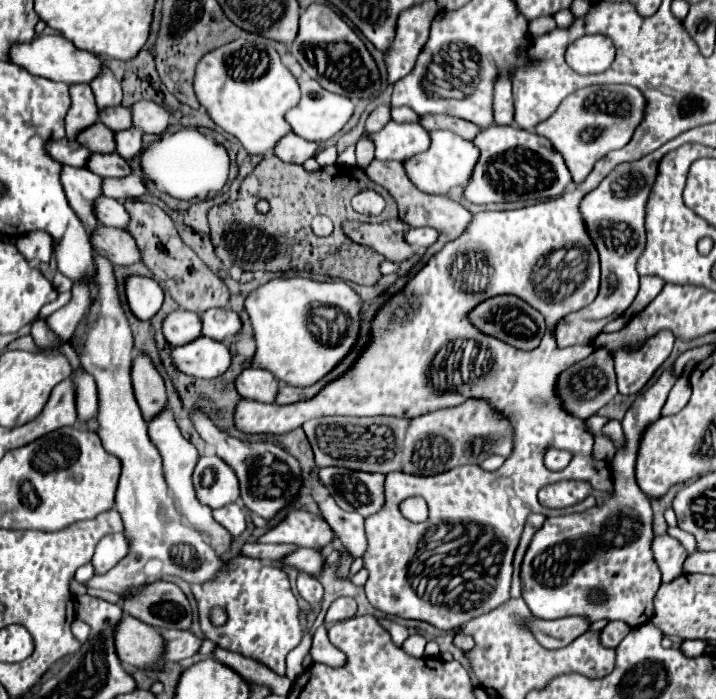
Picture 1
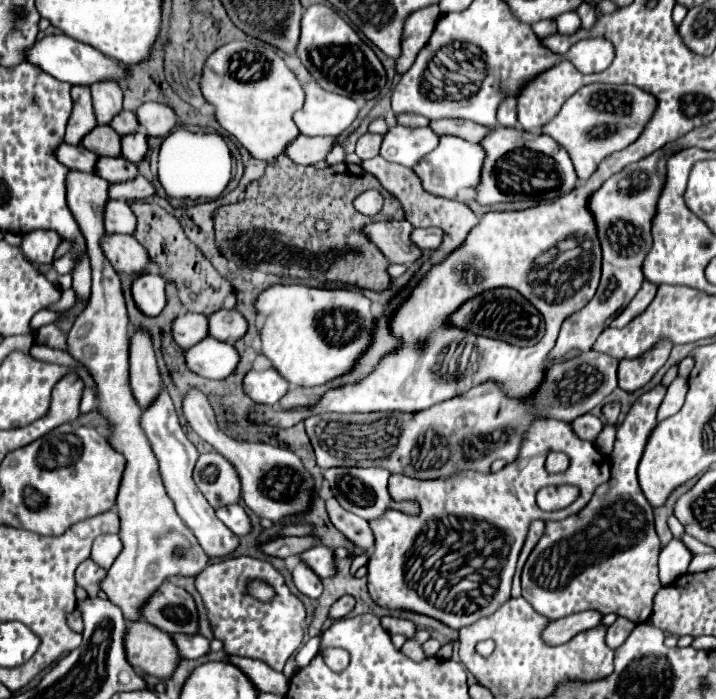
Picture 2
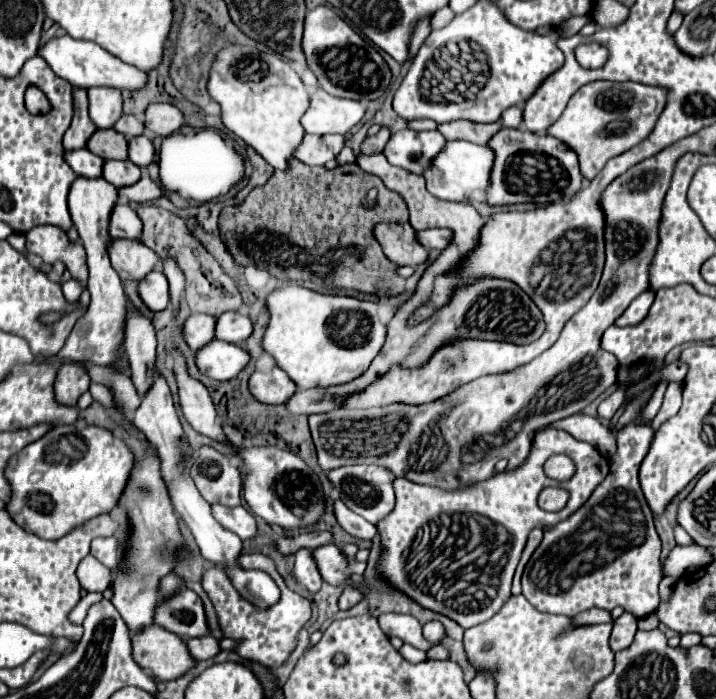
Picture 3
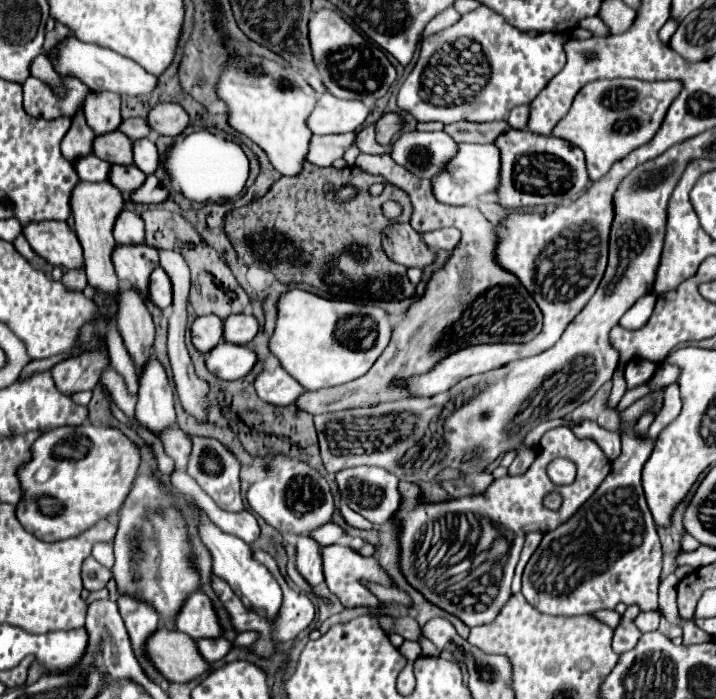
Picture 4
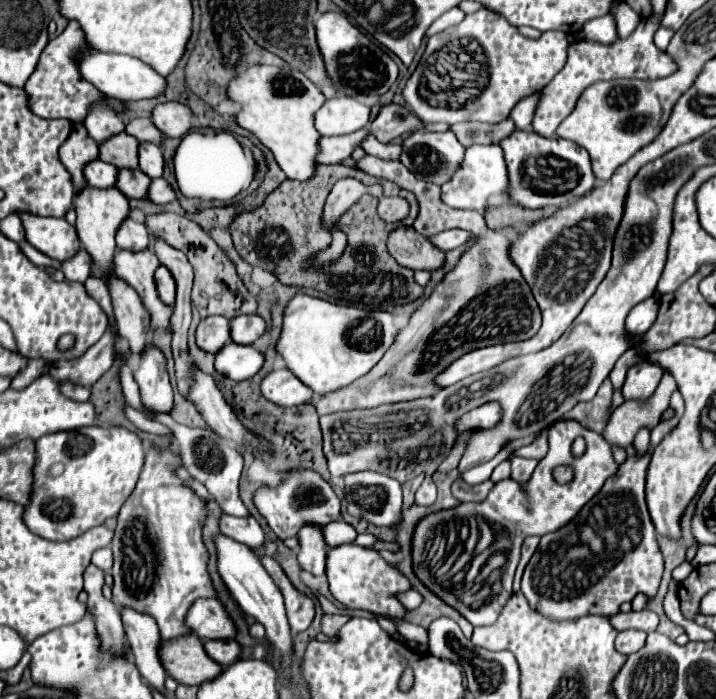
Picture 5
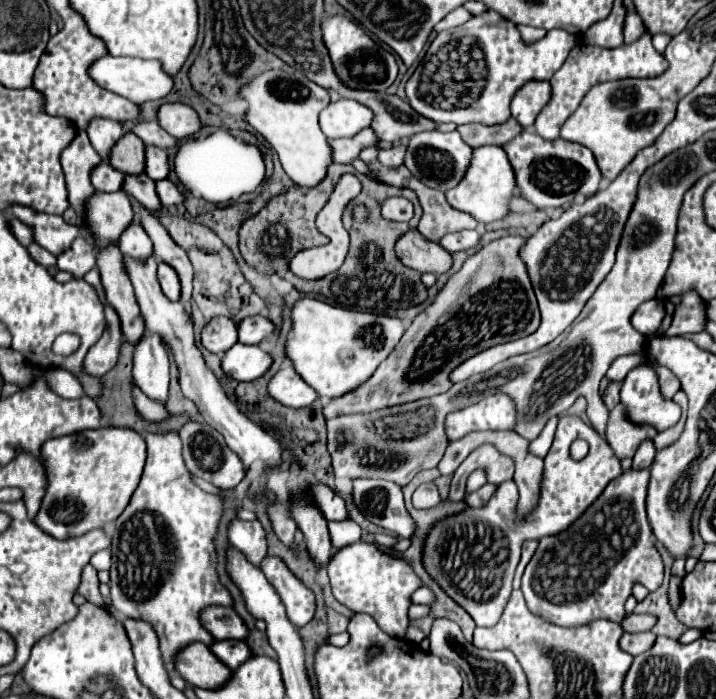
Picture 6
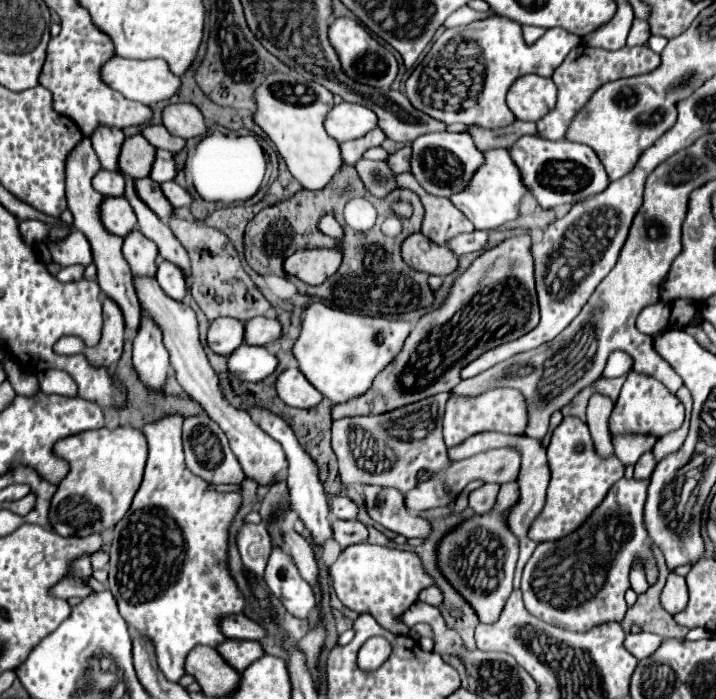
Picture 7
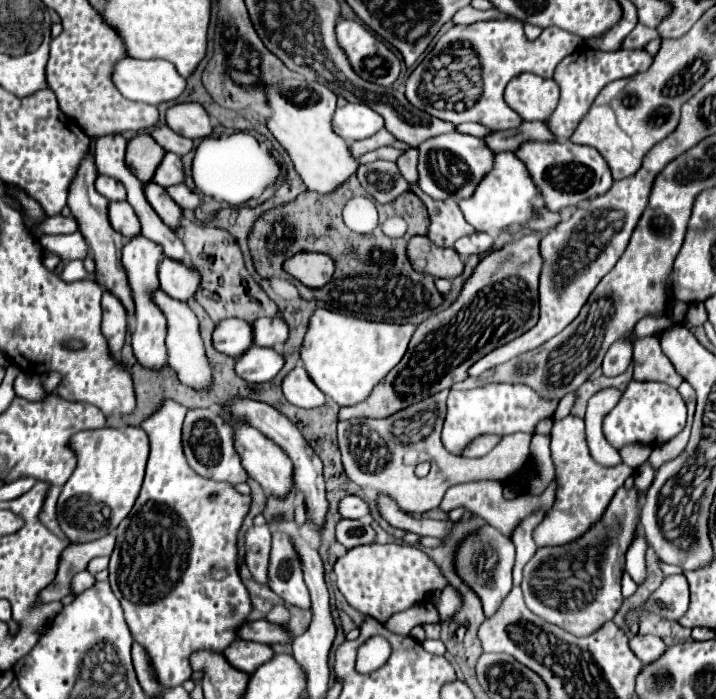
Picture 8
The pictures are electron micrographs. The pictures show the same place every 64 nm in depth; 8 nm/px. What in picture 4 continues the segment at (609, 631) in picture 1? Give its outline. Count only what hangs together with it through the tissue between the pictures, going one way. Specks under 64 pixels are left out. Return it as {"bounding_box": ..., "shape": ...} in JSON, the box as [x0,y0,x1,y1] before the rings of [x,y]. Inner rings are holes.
{"bounding_box":[612,604,642,654],"shape":[[[636,604],[628,606],[628,610],[624,612],[620,626],[614,630],[614,640],[612,640],[614,652],[624,654],[624,652],[632,650],[638,644],[642,632],[632,624],[632,620],[638,616],[638,612],[640,612],[640,608],[636,608]]]}

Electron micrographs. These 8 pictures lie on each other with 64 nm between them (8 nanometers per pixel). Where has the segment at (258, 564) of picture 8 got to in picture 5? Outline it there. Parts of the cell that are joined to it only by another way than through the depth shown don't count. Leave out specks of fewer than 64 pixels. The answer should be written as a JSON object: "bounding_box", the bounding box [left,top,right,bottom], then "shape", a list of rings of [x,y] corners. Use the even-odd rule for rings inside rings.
{"bounding_box":[220,514,264,550],"shape":[[[224,514],[220,518],[220,530],[224,536],[228,536],[252,550],[258,550],[264,544],[264,532],[252,516],[236,518],[236,516]]]}

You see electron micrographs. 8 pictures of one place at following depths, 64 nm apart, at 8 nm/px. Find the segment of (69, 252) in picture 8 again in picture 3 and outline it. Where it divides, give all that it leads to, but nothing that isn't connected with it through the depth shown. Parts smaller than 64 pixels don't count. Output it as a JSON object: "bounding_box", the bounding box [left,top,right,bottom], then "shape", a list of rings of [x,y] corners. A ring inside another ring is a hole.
{"bounding_box":[62,280,84,302],"shape":[[[66,280],[66,282],[62,282],[62,292],[64,292],[64,296],[68,296],[66,300],[68,302],[76,302],[78,298],[80,298],[80,294],[82,294],[82,290],[84,290],[84,286],[78,282],[78,280]]]}

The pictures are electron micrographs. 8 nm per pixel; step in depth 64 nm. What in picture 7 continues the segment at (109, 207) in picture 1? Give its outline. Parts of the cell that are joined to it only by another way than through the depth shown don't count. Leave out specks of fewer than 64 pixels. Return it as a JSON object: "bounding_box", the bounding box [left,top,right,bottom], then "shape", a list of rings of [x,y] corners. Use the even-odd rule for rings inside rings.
{"bounding_box":[122,230,158,278],"shape":[[[134,230],[124,238],[122,254],[124,254],[126,262],[130,264],[134,278],[144,278],[144,276],[154,278],[156,276],[158,248],[140,230]]]}

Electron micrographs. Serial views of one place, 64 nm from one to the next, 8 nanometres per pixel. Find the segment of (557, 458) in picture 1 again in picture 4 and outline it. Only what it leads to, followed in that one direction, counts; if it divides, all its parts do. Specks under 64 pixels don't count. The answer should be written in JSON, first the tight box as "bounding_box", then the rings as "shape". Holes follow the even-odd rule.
{"bounding_box":[548,458,576,484],"shape":[[[558,458],[554,462],[548,464],[548,476],[554,484],[572,484],[574,476],[576,476],[576,466],[570,460]]]}

